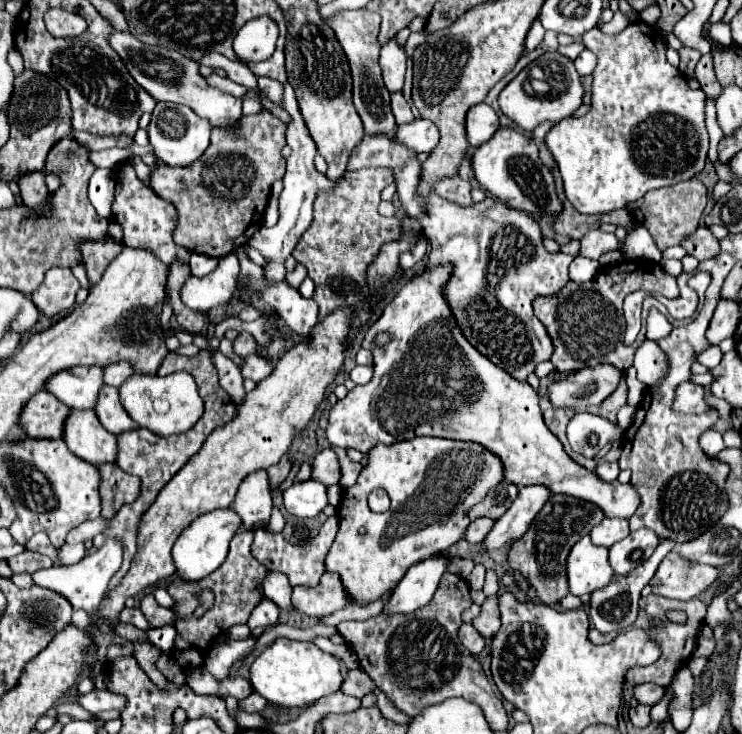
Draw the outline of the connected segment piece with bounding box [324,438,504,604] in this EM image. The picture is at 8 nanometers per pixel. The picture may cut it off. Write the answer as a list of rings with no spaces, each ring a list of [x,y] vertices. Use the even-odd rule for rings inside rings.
[[[412,438],[396,444],[376,444],[368,452],[368,464],[364,466],[358,482],[342,490],[342,500],[338,506],[340,516],[340,530],[336,540],[332,542],[326,554],[326,570],[338,572],[346,592],[350,594],[352,602],[368,604],[378,600],[390,592],[406,570],[414,562],[422,562],[426,558],[446,554],[452,544],[462,540],[468,520],[468,510],[482,502],[486,492],[504,480],[502,462],[498,462],[496,454],[490,454],[484,446],[476,442],[458,442],[458,440],[444,440],[444,438]],[[376,488],[384,488],[390,494],[390,510],[384,514],[374,514],[368,508],[368,494]],[[360,528],[366,528],[366,534],[358,534]]]

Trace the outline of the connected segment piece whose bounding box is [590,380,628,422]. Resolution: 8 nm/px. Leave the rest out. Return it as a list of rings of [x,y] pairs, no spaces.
[[[620,380],[620,384],[618,384],[618,388],[600,404],[600,406],[596,406],[596,408],[592,408],[590,412],[594,412],[594,414],[598,414],[598,416],[604,416],[604,418],[608,418],[608,420],[616,420],[616,412],[626,404],[626,394],[628,394],[628,388],[626,388],[626,382],[624,380]]]

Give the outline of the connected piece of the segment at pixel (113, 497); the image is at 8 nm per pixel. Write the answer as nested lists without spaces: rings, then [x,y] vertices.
[[[102,464],[102,518],[112,518],[124,504],[130,504],[140,494],[140,480],[126,474],[116,464]]]

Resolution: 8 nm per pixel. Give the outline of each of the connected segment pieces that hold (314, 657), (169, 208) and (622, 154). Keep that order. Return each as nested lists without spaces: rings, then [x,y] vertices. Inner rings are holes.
[[[278,638],[254,660],[250,668],[250,680],[260,696],[284,708],[306,708],[322,696],[340,692],[340,686],[344,682],[336,656],[322,652],[312,642],[298,642],[288,638]]]
[[[126,162],[126,164],[122,164],[118,168],[116,178],[118,178],[118,186],[116,186],[116,192],[114,192],[112,216],[122,226],[124,244],[130,246],[130,248],[150,250],[166,266],[170,266],[176,260],[182,262],[182,264],[188,264],[190,262],[190,252],[186,248],[176,246],[174,240],[172,240],[172,230],[174,230],[174,224],[176,224],[176,210],[174,210],[174,206],[170,202],[158,198],[154,194],[154,190],[144,186],[138,180],[138,176],[134,172],[134,166],[130,162]]]
[[[632,22],[616,36],[592,28],[582,40],[584,46],[598,56],[598,64],[592,72],[590,112],[582,118],[564,118],[546,136],[546,144],[564,178],[566,196],[574,208],[582,214],[606,214],[644,198],[648,190],[698,176],[708,160],[708,132],[704,126],[706,94],[692,90],[684,74],[666,60],[662,32],[646,22]]]

